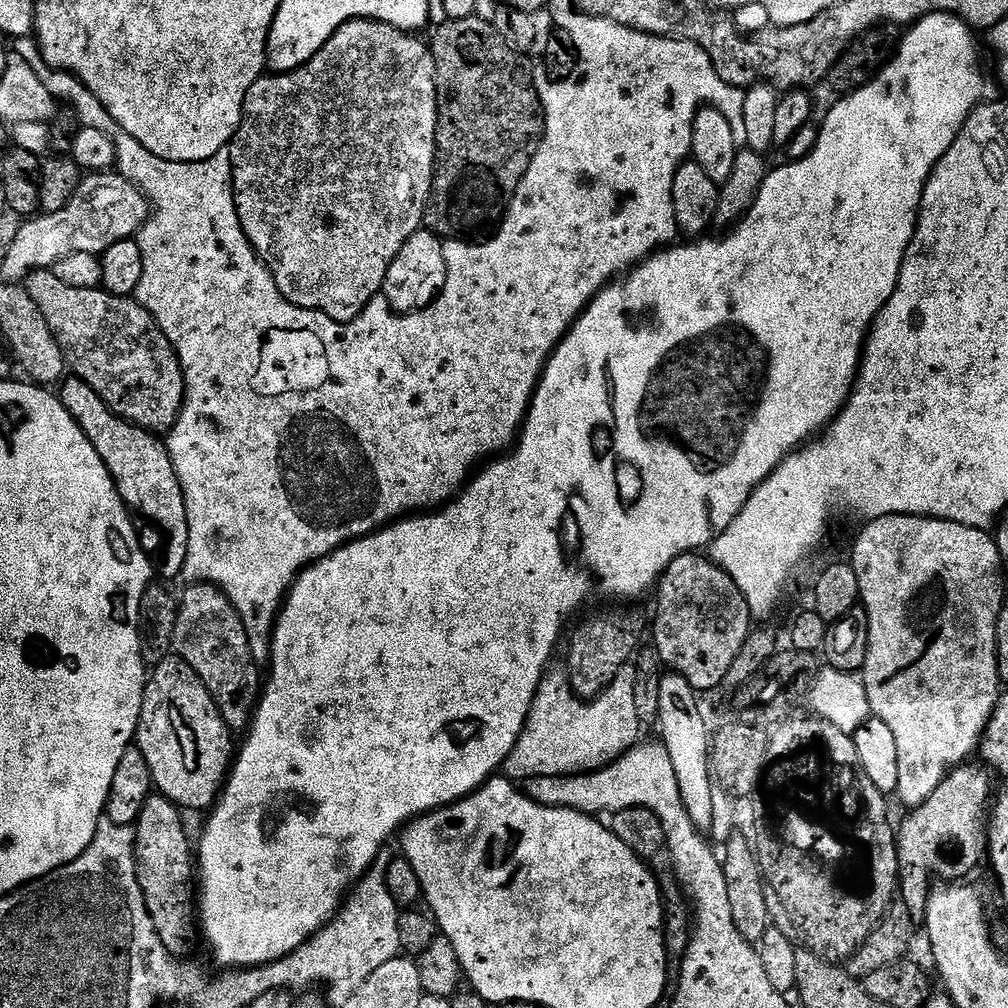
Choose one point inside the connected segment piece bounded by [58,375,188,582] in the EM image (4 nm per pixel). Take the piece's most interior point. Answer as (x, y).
(140, 466)

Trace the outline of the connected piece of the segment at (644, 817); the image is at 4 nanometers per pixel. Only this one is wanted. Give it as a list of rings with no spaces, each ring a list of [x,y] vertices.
[[[632,808],[612,814],[610,816],[610,827],[614,835],[622,838],[622,842],[626,842],[626,846],[630,846],[635,850],[636,855],[645,864],[649,866],[654,865],[654,872],[660,881],[661,897],[664,902],[664,948],[667,950],[668,970],[672,974],[679,973],[681,962],[684,960],[685,950],[688,948],[691,940],[690,918],[688,915],[687,897],[684,895],[679,881],[674,877],[669,861],[664,859],[665,861],[660,860],[657,864],[654,863],[656,856],[665,847],[665,834],[662,822],[648,808]]]

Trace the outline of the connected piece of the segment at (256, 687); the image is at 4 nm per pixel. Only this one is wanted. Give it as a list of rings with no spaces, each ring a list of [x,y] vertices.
[[[192,582],[178,600],[172,650],[202,678],[210,698],[218,706],[229,730],[247,733],[262,691],[258,661],[252,657],[246,626],[220,589],[212,584]]]

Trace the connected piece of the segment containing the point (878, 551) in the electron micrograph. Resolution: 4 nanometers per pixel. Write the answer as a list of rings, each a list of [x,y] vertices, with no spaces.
[[[883,516],[877,520],[867,521],[865,528],[856,536],[852,544],[852,557],[850,563],[854,574],[858,576],[858,590],[860,591],[860,604],[868,619],[868,649],[866,662],[862,669],[862,679],[866,698],[871,715],[875,719],[886,722],[894,733],[894,742],[898,745],[898,786],[895,795],[905,804],[905,809],[917,808],[948,776],[953,768],[965,763],[968,756],[980,747],[980,739],[992,714],[994,706],[1000,701],[1002,695],[1002,681],[1000,667],[996,657],[996,627],[998,614],[1006,603],[1004,596],[1004,572],[1000,559],[1000,547],[995,539],[983,528],[962,526],[958,522],[949,520],[936,520],[933,516]]]

